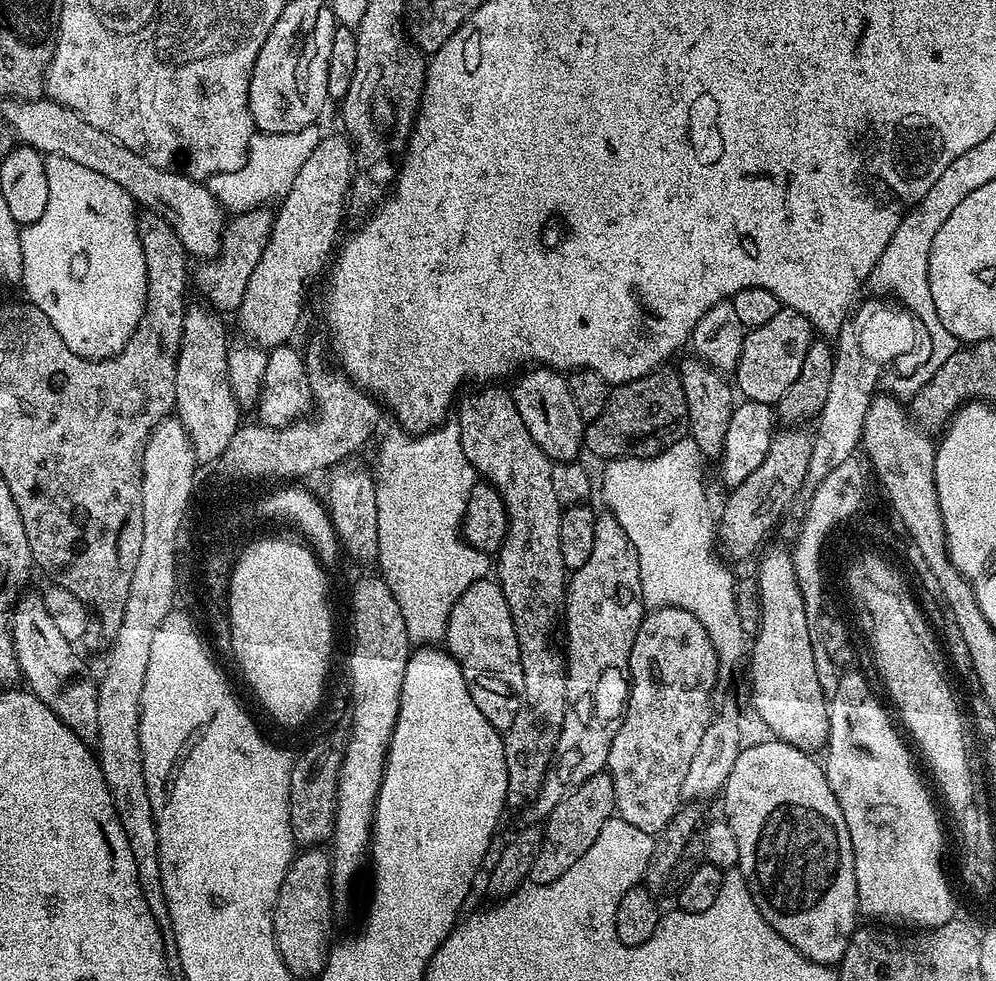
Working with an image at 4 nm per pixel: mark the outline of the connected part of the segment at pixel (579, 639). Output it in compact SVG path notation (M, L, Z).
M600 514L594 526L594 550L590 562L575 569L566 584L562 628L568 631L566 648L584 648L590 658L610 658L614 664L630 658L638 626L646 609L642 598L642 578L638 574L638 554L626 538L626 530L611 514Z

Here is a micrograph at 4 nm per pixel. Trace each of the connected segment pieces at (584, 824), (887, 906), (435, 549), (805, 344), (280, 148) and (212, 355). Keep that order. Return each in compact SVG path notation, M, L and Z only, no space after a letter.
M607 771L600 772L594 778L582 782L582 786L571 789L543 821L544 841L540 843L534 858L534 866L530 867L528 880L534 884L561 880L578 862L578 858L582 858L582 854L586 854L586 850L594 846L598 834L602 834L602 826L613 819L615 811L614 782Z
M845 671L836 684L836 689L830 694L828 707L828 743L826 753L828 757L823 757L822 767L826 778L830 782L830 790L834 790L834 798L838 798L838 806L842 806L842 814L846 818L846 830L850 830L850 846L854 854L854 878L856 879L856 902L861 913L873 916L873 921L889 920L889 925L905 924L908 930L927 930L937 928L946 922L950 922L957 915L956 900L952 897L952 888L948 885L948 880L944 877L944 832L940 829L940 816L936 813L936 808L932 805L932 796L928 793L928 788L924 785L924 780L920 777L920 772L916 769L916 764L912 761L912 756L908 753L909 745L902 735L901 729L888 717L889 709L885 701L876 697L874 689L868 685L868 676L863 671Z
M445 422L430 432L409 435L395 430L380 444L380 461L374 467L376 505L378 506L378 568L384 577L398 610L402 610L402 622L406 622L406 634L416 646L436 646L443 641L448 625L448 615L458 598L474 582L485 579L490 572L489 553L470 546L462 535L464 515L468 499L478 482L478 473L462 450L462 434L459 423Z
M781 306L766 326L758 326L745 335L740 361L734 373L734 384L739 395L741 392L744 400L779 405L782 394L786 394L794 378L798 378L802 362L806 362L806 350L810 350L813 343L814 329L807 318L798 314L798 310Z
M315 123L294 133L257 131L248 147L246 162L240 169L208 177L206 183L210 194L228 214L239 214L249 212L251 208L275 205L283 200L294 178L298 178L298 170L302 170L314 146L318 146L318 142L322 139L320 127L319 123Z
M189 307L184 313L178 350L175 415L190 438L197 461L201 465L215 465L226 446L230 446L230 438L234 438L234 434L241 431L242 409L234 398L234 390L230 390L228 332L220 321L223 319L211 307L203 307Z

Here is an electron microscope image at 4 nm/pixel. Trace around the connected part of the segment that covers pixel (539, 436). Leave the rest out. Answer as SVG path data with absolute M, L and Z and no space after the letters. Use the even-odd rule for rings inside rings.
M532 366L521 371L515 380L516 385L511 385L510 391L518 406L518 414L522 414L522 422L526 430L530 430L530 438L538 442L538 446L547 454L549 460L575 461L579 457L576 455L584 448L586 421L578 414L578 406L574 406L568 376L555 368Z

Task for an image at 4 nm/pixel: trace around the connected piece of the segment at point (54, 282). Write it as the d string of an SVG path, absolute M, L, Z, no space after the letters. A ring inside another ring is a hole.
M48 156L44 165L50 186L46 210L38 222L25 224L20 229L22 285L28 295L25 297L50 318L54 330L62 334L62 342L66 342L74 354L87 360L106 360L124 349L142 318L148 297L146 258L136 229L138 208L118 182L110 182L110 178L102 178L102 174L86 170L86 166L78 166L78 162L70 162L70 158Z

